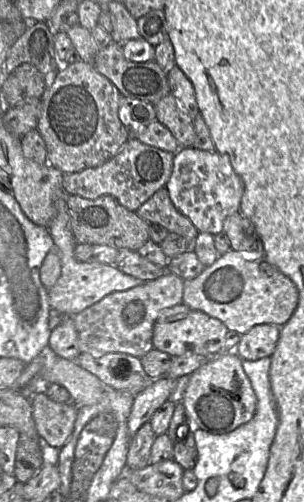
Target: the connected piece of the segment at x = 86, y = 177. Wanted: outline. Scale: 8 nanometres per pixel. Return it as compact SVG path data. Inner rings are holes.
M131 137L106 163L77 173L64 174L62 189L67 195L85 199L111 196L129 211L136 212L155 192L165 188L173 171L173 159L174 154Z

